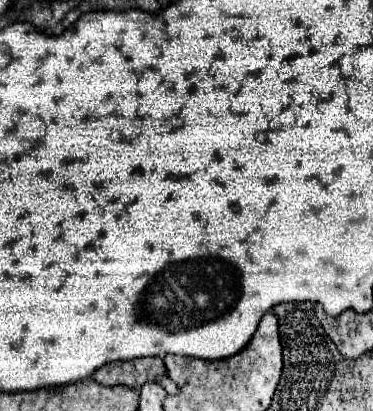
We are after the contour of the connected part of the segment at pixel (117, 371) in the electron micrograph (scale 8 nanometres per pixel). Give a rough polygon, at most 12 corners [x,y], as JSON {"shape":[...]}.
{"shape":[[159,356],[111,362],[95,372],[103,386],[139,390],[147,382],[169,394],[179,386]]}

